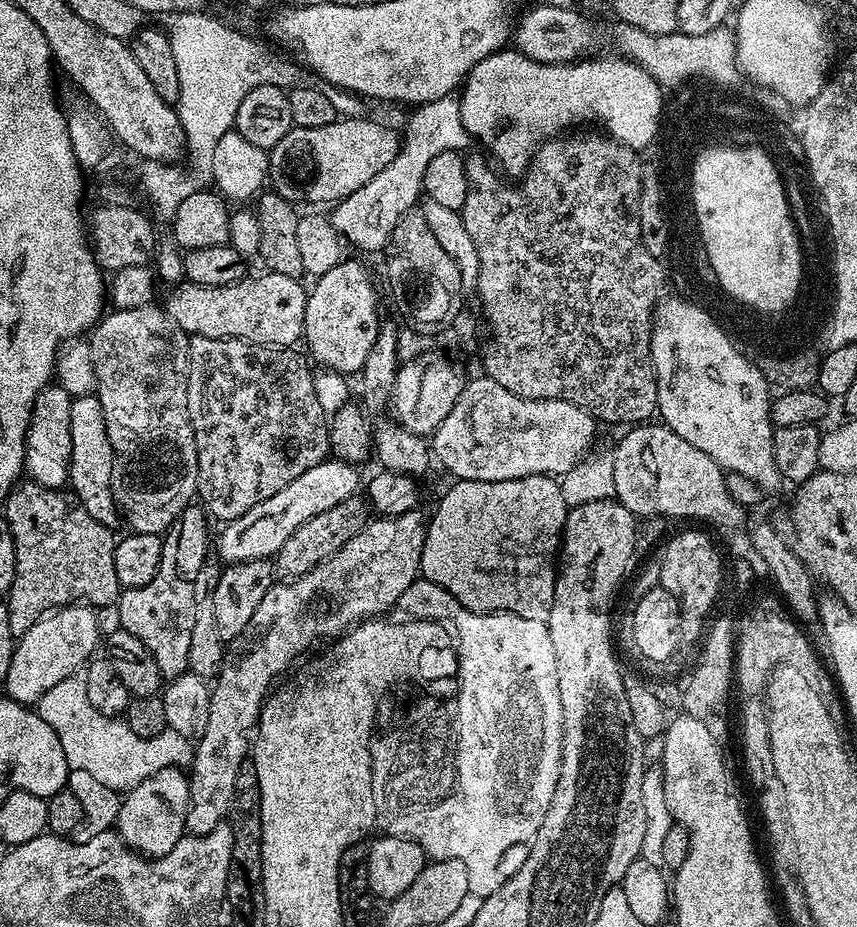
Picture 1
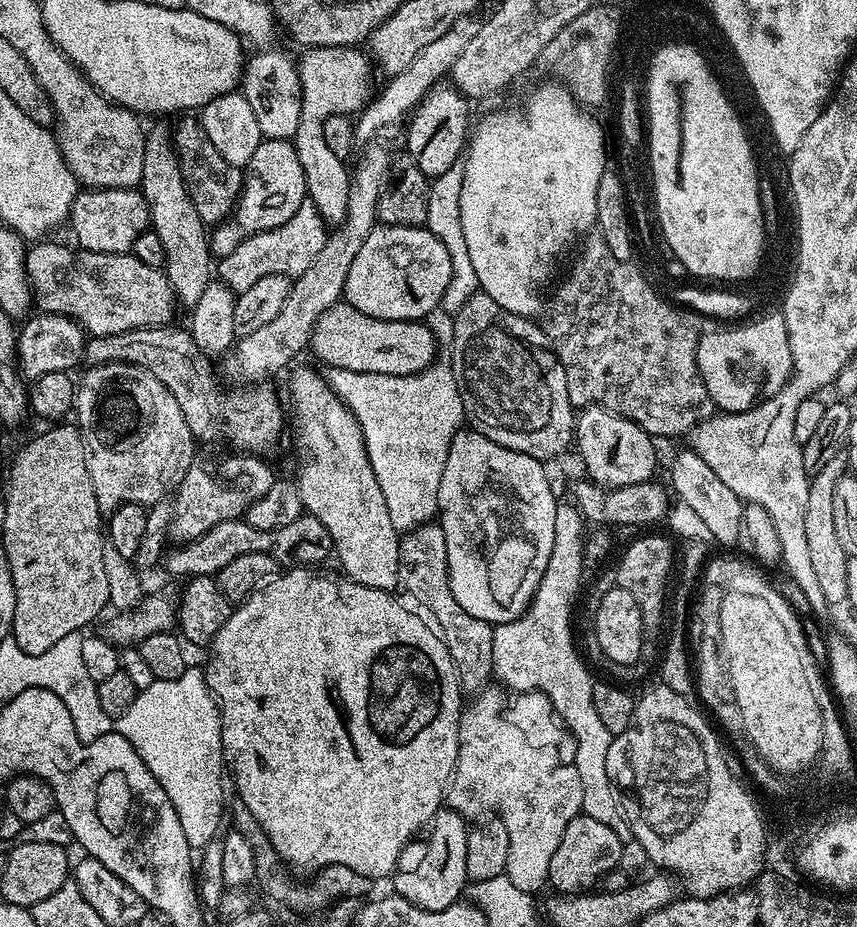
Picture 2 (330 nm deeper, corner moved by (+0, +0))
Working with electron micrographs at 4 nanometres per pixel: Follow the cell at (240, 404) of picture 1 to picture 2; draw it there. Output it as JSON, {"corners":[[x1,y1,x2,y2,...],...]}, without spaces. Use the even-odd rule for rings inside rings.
{"corners":[[172,327,131,328,122,334,92,336,86,343,83,363,88,366,120,363,142,366,150,374,154,374,154,378,158,378,158,382,162,382,162,386,166,386,170,394,174,394,174,398,178,398,178,406,182,406,182,414,186,414,186,422,197,441,225,440,226,443,236,447,233,449,241,450,243,453,271,457,271,452,279,446,280,439,284,436,284,420,286,424,285,405,284,408,280,405,280,396,271,388,271,383,254,383,234,390,238,392,227,392,212,373,213,361,200,351,191,332,183,327,182,329]]}

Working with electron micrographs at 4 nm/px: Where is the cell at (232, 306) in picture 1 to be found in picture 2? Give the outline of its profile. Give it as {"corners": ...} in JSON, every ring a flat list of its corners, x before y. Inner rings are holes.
{"corners":[[36,242,36,244,27,249,25,258,25,270,28,272,29,282,31,284,34,304,41,313,52,313,54,315,68,316,72,320,76,320,81,325,85,333,92,336,109,336,110,334,122,334,130,331,131,328,155,328,164,326,169,323,168,320,172,316,172,311,178,308,176,295,172,292,172,286,168,281,167,275,161,269,154,266,146,266,146,262,138,262,138,258,131,254,106,254,105,252,85,252,79,247,71,246,67,248,64,244,44,244,48,242]]}

